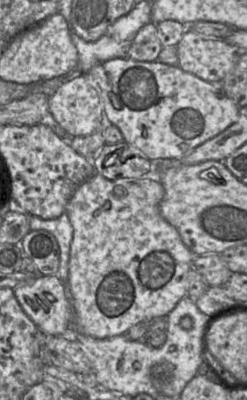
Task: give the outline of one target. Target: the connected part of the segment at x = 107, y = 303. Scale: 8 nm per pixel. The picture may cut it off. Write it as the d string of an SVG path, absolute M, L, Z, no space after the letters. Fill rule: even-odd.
M94 173L74 190L66 207L66 212L73 227L68 266L68 282L74 300L74 331L98 339L125 335L133 325L139 322L158 317L166 317L176 304L187 296L187 274L192 268L193 254L182 242L178 231L162 217L159 205L163 196L164 188L160 180L157 176L152 175L137 179L117 178L116 180L108 180L101 174ZM116 186L122 186L126 189L127 195L124 198L117 198L114 195L113 191Z

